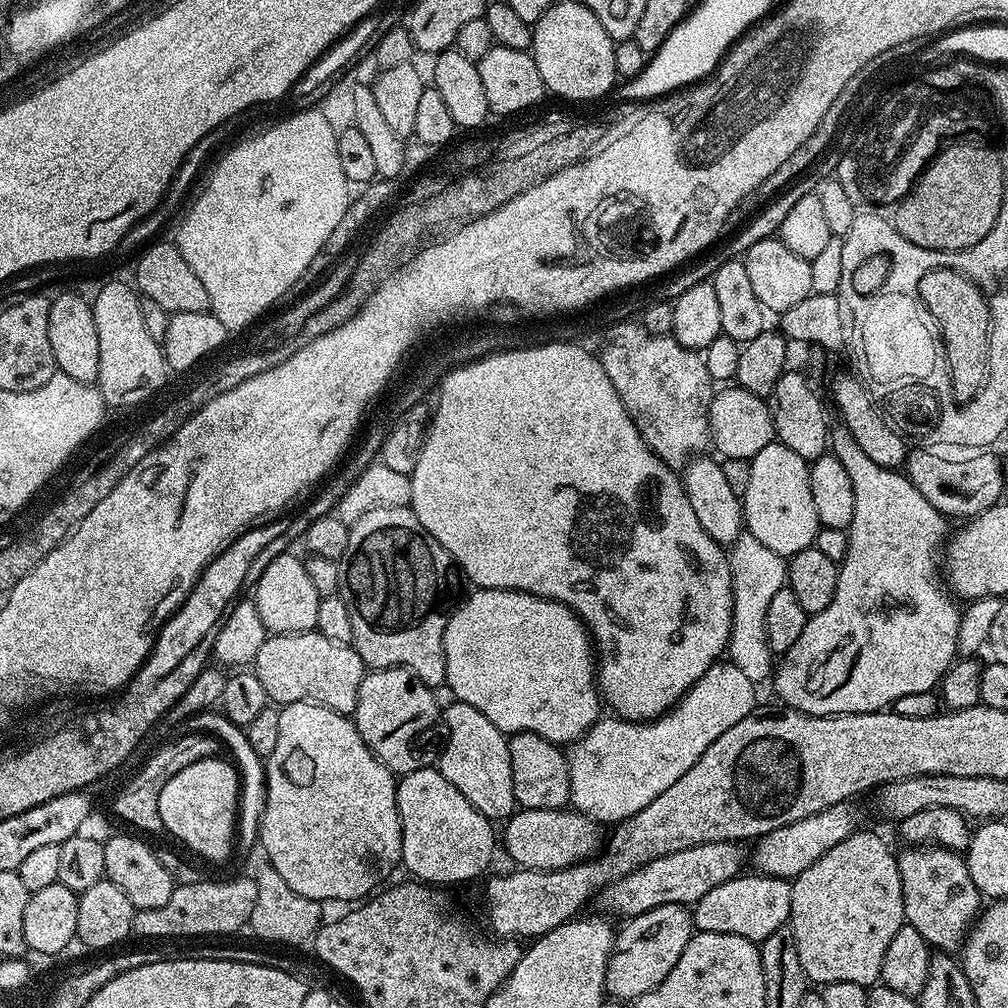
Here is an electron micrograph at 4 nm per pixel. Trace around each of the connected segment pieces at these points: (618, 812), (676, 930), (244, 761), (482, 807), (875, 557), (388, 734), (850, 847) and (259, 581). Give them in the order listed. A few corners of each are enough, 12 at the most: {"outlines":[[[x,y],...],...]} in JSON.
{"outlines":[[[729,662],[655,720],[597,720],[566,752],[604,826],[674,786],[757,685]],[[683,904],[616,934],[604,990],[631,1002],[674,970],[694,934]],[[223,711],[192,716],[240,774],[235,851],[257,847],[268,801],[267,769],[245,729]],[[459,702],[440,773],[488,820],[518,808],[508,736]],[[848,428],[834,602],[774,668],[787,707],[879,712],[957,659],[950,532]],[[408,668],[358,690],[362,742],[397,777],[433,767],[416,739],[438,711]],[[853,832],[792,880],[813,985],[880,980],[900,861]],[[301,557],[255,577],[269,633],[310,632],[320,595]]]}

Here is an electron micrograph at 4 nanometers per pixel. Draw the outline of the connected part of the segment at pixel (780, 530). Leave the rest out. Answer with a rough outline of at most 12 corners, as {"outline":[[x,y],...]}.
{"outline":[[758,450],[742,497],[746,532],[785,558],[822,525],[809,461]]}

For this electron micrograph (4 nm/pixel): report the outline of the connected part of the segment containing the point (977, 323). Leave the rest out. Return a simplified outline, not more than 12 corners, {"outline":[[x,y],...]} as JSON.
{"outline":[[953,268],[930,270],[919,296],[943,335],[957,403],[988,377],[984,293]]}

